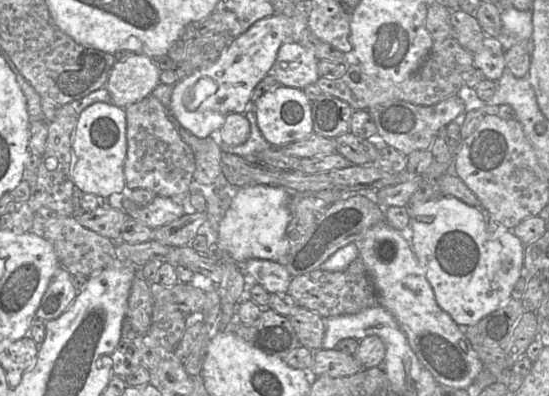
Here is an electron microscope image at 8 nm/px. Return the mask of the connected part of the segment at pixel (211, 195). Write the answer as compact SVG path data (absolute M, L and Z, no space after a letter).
M193 179L190 184L190 193L201 192L206 200L206 220L218 234L220 222L231 205L231 201L236 196L239 188L228 184L216 188L215 185L203 185Z

